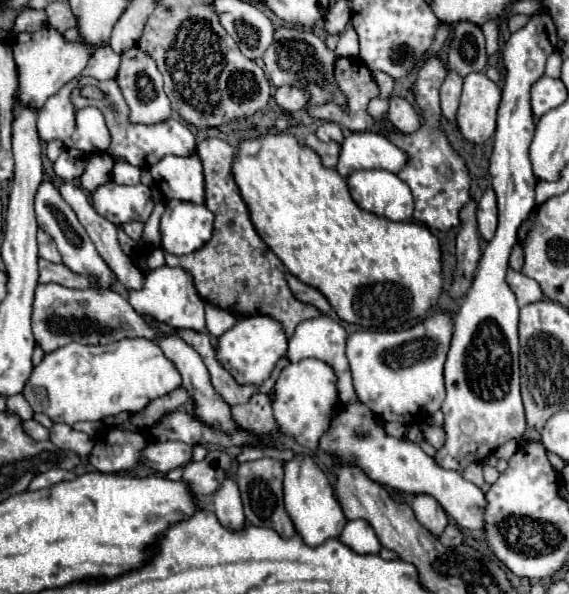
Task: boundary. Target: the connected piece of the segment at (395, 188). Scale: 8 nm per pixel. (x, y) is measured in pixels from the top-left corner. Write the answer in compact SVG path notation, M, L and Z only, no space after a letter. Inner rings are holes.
M384 169L354 171L348 177L352 199L374 215L390 221L410 221L414 199L410 187L396 175Z

